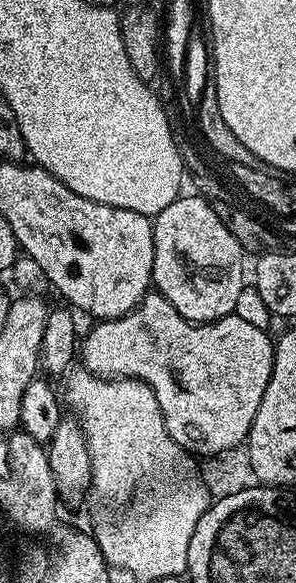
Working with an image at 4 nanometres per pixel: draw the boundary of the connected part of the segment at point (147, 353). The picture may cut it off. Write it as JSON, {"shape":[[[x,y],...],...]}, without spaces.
{"shape":[[[150,291],[143,297],[142,302],[127,315],[123,315],[119,319],[103,320],[93,324],[93,328],[88,332],[86,338],[82,339],[79,346],[80,359],[83,358],[82,367],[99,376],[103,379],[133,379],[145,381],[157,396],[158,406],[161,407],[161,414],[165,419],[165,428],[169,432],[169,436],[173,438],[178,445],[181,445],[184,451],[188,453],[195,453],[201,456],[217,456],[207,461],[200,467],[200,479],[204,487],[208,491],[208,495],[214,499],[227,497],[229,494],[240,493],[241,490],[247,489],[251,486],[251,463],[248,460],[246,449],[239,448],[239,450],[231,450],[239,445],[239,447],[246,441],[248,432],[252,428],[253,419],[257,414],[257,409],[264,398],[265,389],[269,384],[269,378],[272,374],[272,362],[275,356],[274,341],[269,334],[256,328],[256,326],[239,318],[235,313],[221,317],[211,321],[207,324],[196,324],[195,321],[186,319],[183,315],[175,310],[171,303],[164,298],[163,295],[156,291]]]}

